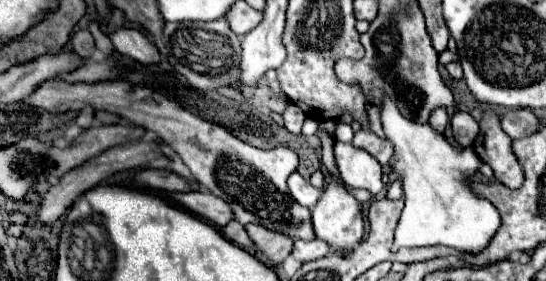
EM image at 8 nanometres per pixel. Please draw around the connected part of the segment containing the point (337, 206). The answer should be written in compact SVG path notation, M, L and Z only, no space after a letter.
M332 181L330 185L324 187L316 207L312 209L312 223L314 223L316 237L330 243L332 249L338 249L338 251L354 249L354 245L358 245L362 235L364 235L362 205L350 195L346 185L340 183L340 181Z

